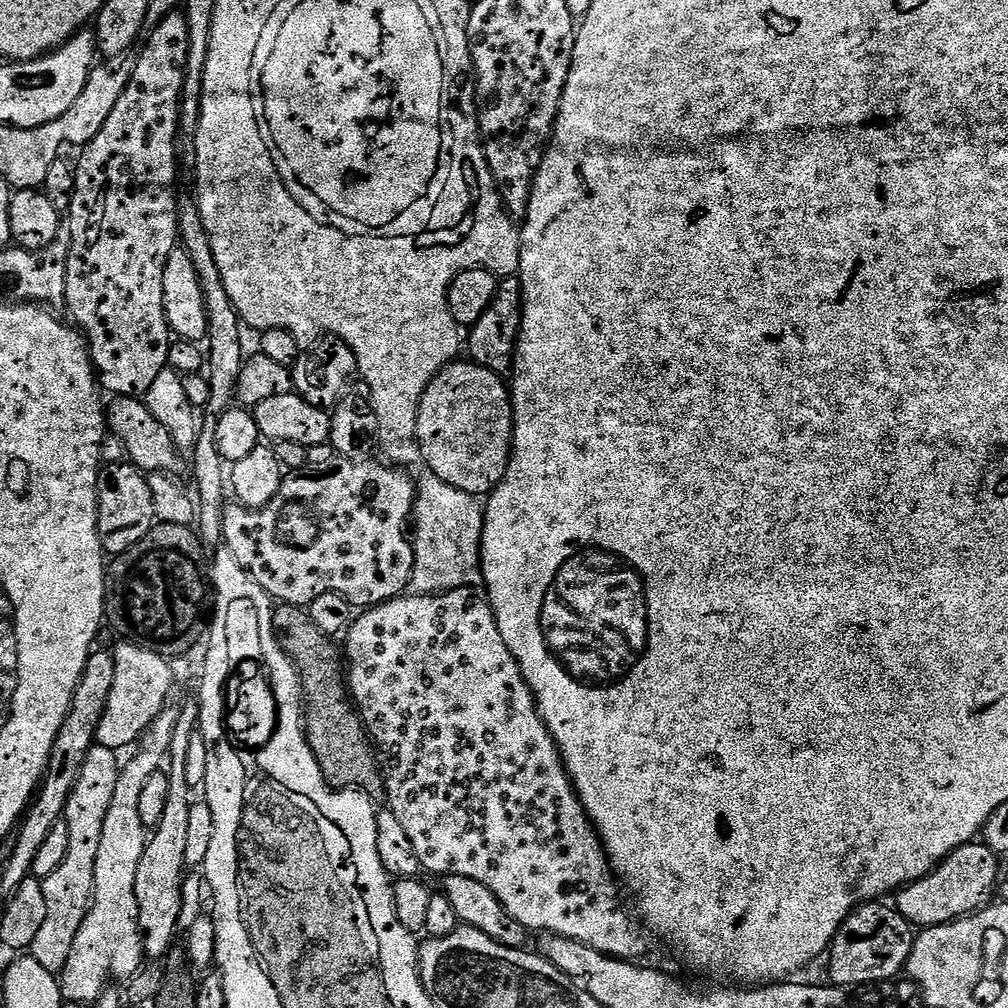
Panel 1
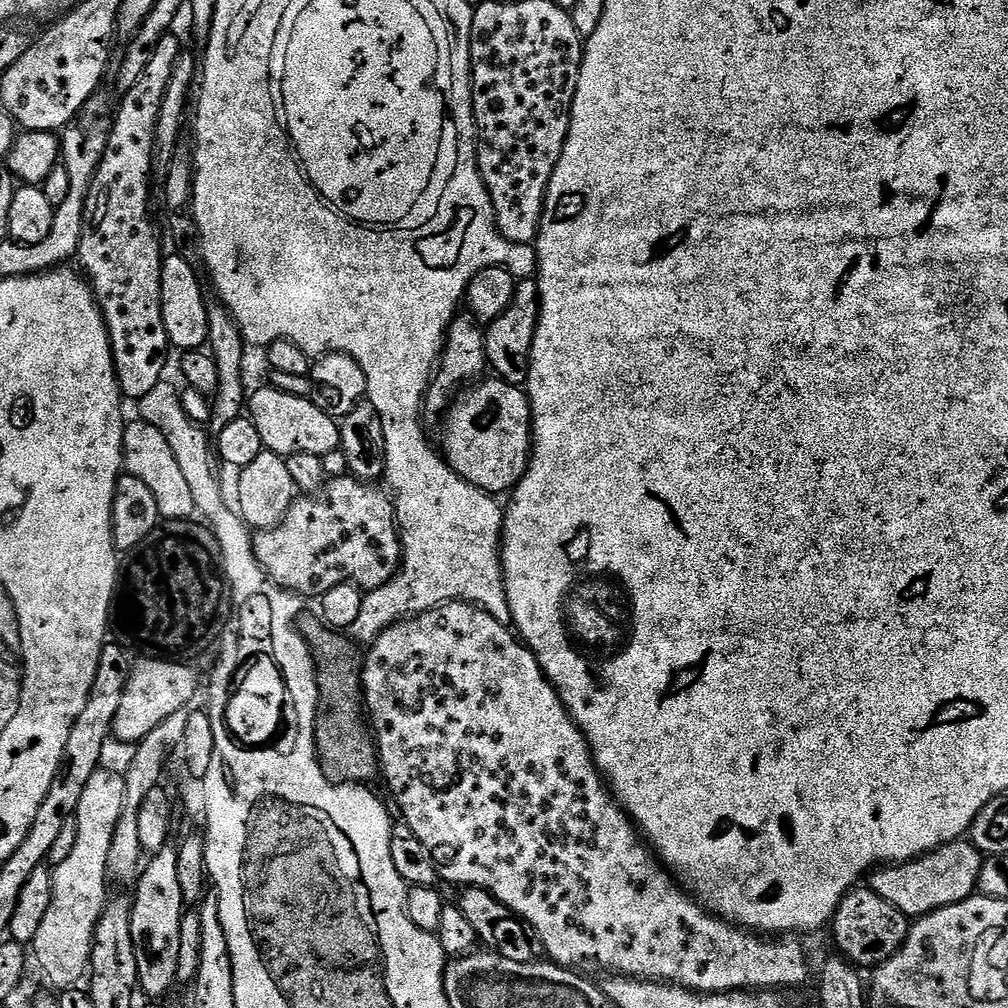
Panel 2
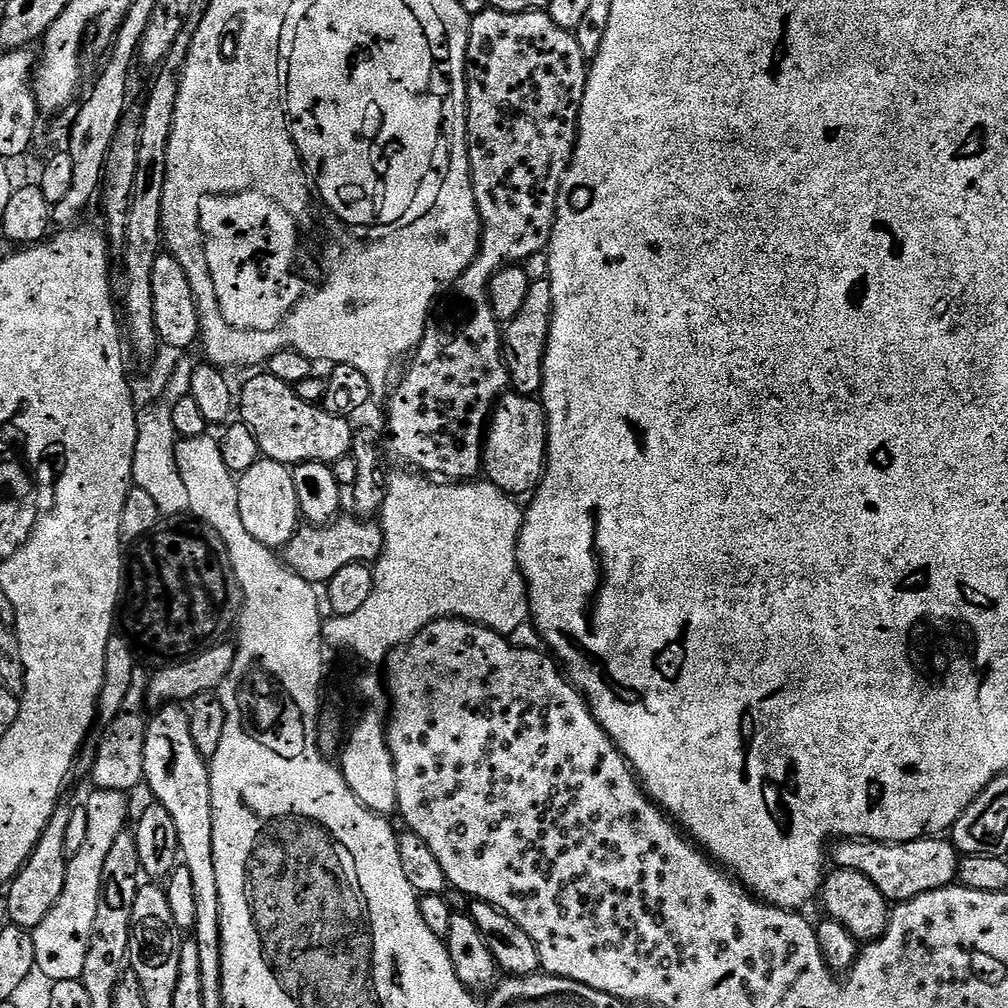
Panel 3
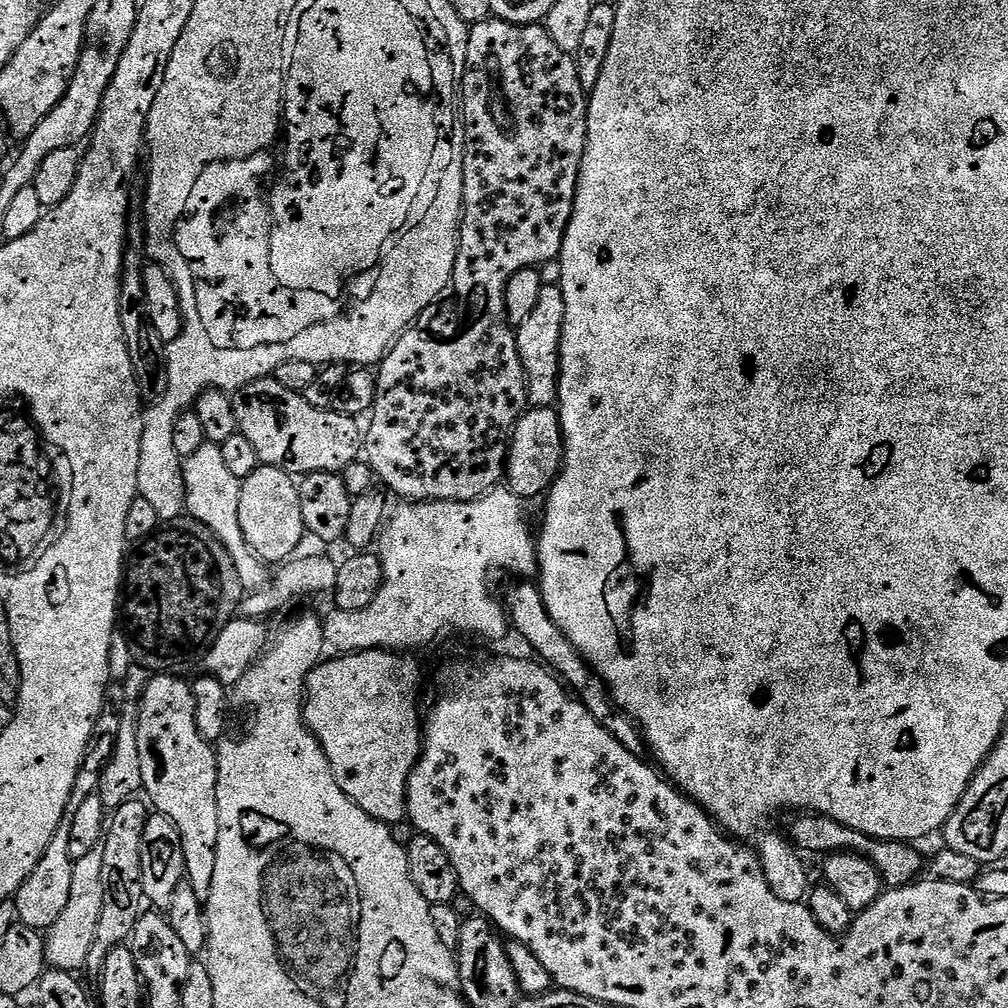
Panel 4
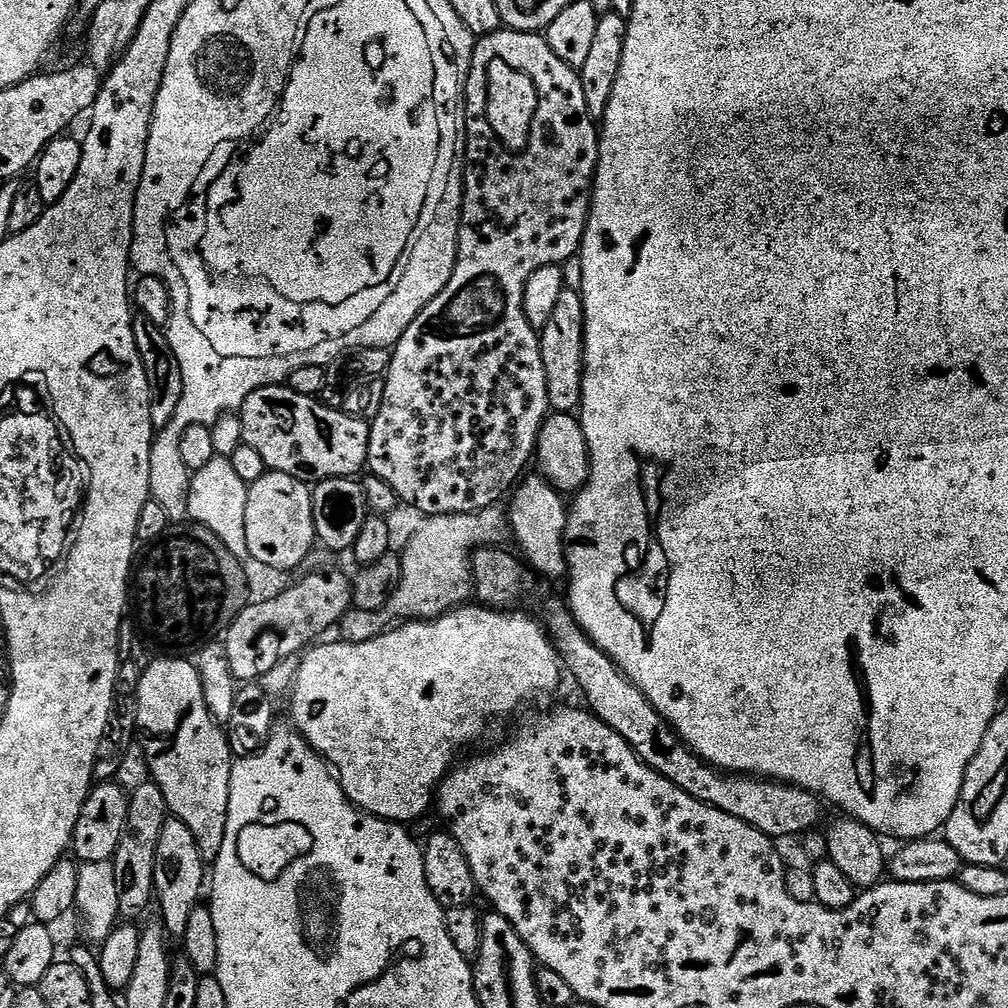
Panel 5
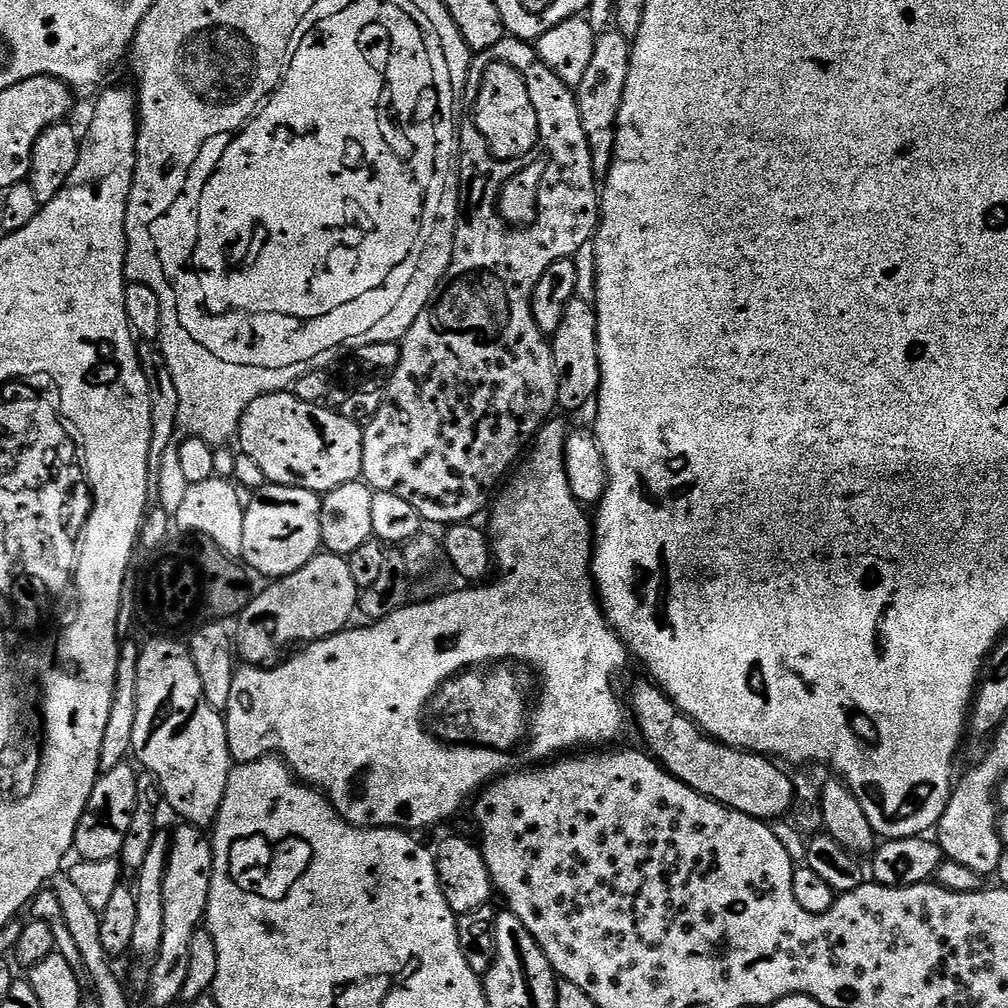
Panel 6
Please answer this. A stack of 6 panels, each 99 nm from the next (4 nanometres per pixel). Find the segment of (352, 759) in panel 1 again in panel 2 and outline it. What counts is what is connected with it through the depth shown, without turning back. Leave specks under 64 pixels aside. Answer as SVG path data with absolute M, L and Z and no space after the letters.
M301 615L298 620L300 637L308 644L312 660L316 663L316 757L325 778L332 784L367 785L368 780L377 779L380 772L380 758L369 721L366 719L364 703L364 652L361 645L349 638L343 631L329 628L319 615Z

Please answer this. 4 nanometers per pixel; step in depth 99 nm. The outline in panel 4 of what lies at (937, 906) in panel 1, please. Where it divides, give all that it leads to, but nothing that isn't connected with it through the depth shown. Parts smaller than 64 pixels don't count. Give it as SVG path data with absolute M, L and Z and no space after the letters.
M800 814L792 824L790 840L801 853L820 852L831 854L834 852L857 852L865 856L878 870L888 888L901 888L913 883L921 875L919 847L899 840L875 840L873 836L862 834L850 826L842 826L842 822L834 822L829 816L815 814Z

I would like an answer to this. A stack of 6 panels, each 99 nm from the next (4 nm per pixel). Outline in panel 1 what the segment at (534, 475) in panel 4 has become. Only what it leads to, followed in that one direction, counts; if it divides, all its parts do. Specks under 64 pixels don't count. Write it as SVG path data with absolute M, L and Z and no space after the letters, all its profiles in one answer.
M475 362L448 364L430 382L422 394L418 412L418 446L424 459L423 467L429 468L442 482L477 498L487 497L508 473L512 457L512 398L505 377L486 370Z

